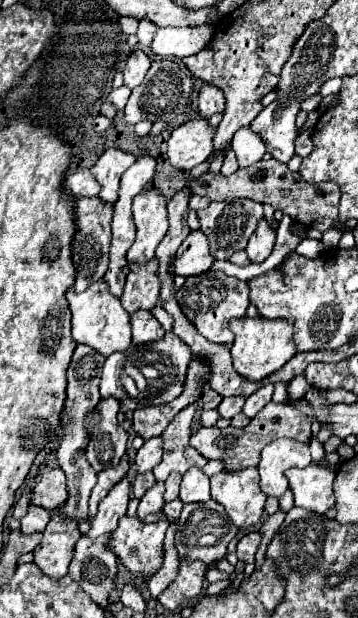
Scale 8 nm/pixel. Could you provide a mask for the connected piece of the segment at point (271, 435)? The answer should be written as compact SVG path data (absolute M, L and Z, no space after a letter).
M266 404L260 414L250 420L250 424L242 430L228 426L228 428L200 428L190 436L190 446L196 448L204 458L208 460L222 460L224 462L224 470L226 472L236 472L248 466L258 466L258 456L262 452L262 448L278 438L294 438L298 442L310 442L310 418L304 416L302 412L298 412L294 406L288 404Z

